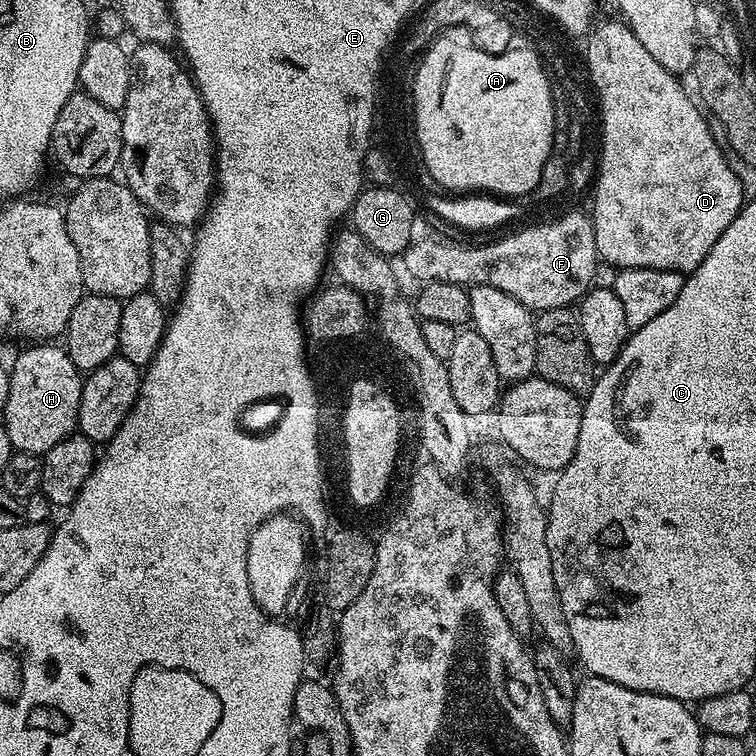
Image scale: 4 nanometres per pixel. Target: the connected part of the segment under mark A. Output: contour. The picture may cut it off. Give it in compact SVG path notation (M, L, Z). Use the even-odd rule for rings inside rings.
M436 38L431 41L426 51L419 57L418 66L422 71L421 80L416 80L416 109L418 110L418 135L424 143L424 156L428 176L434 174L440 188L453 188L456 194L495 194L500 198L524 198L528 192L534 190L542 176L547 156L550 154L554 142L555 112L552 101L551 86L548 75L541 63L541 57L531 47L522 49L508 49L502 54L484 54L472 48L468 42L459 44L456 40L442 40Z

